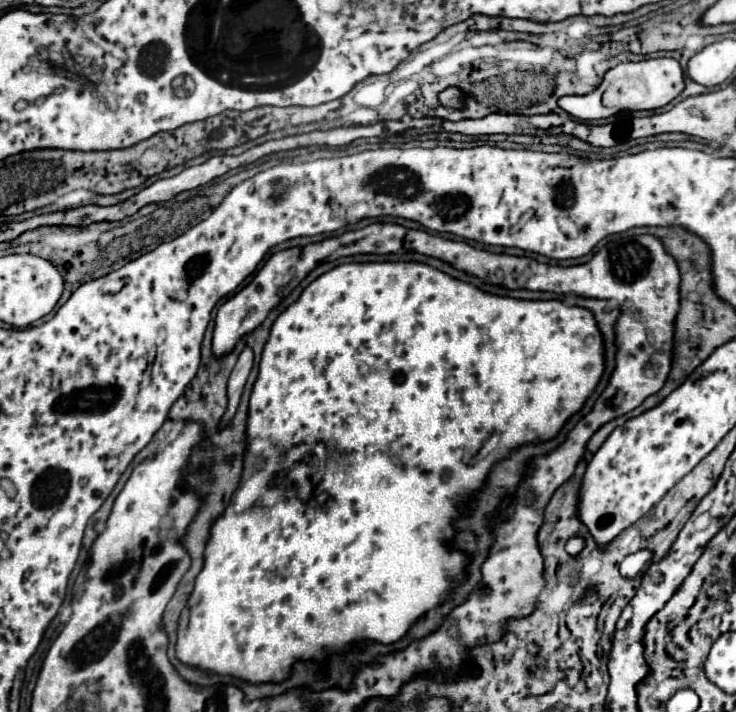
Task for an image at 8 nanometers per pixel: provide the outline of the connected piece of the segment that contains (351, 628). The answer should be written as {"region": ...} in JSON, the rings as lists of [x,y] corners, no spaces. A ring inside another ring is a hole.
{"region":[[[351,262],[351,264],[341,264],[341,266],[333,268],[331,272],[319,276],[315,282],[311,282],[311,284],[305,288],[305,292],[301,294],[301,298],[299,298],[295,304],[291,304],[285,312],[279,314],[279,318],[275,320],[275,324],[273,324],[273,328],[271,328],[269,340],[267,340],[267,344],[265,344],[265,350],[263,350],[263,356],[261,356],[261,364],[259,364],[259,376],[257,376],[257,382],[255,382],[255,386],[253,386],[251,400],[249,400],[247,434],[249,434],[249,438],[265,438],[265,440],[269,440],[275,450],[269,450],[269,452],[267,452],[266,465],[265,458],[261,458],[261,456],[257,456],[253,462],[245,458],[241,482],[231,499],[231,506],[237,514],[235,514],[235,512],[225,512],[225,514],[213,524],[213,528],[211,528],[211,538],[209,538],[207,548],[205,548],[205,566],[203,566],[201,574],[199,574],[197,580],[195,580],[195,590],[193,590],[193,594],[191,594],[193,600],[189,602],[189,608],[185,610],[185,614],[183,614],[183,618],[181,618],[181,624],[179,624],[177,658],[179,658],[181,662],[185,662],[185,664],[191,664],[191,666],[197,666],[197,668],[203,668],[203,670],[211,670],[211,672],[217,672],[217,674],[231,674],[231,676],[237,676],[237,678],[243,678],[243,680],[249,680],[249,682],[281,682],[283,678],[289,676],[291,664],[293,664],[295,660],[299,660],[299,658],[303,658],[303,660],[305,660],[305,658],[323,660],[325,652],[329,652],[329,650],[345,650],[345,648],[349,648],[349,644],[353,644],[355,640],[363,640],[363,638],[371,638],[371,640],[377,640],[377,642],[381,642],[381,644],[391,644],[391,642],[401,640],[401,638],[407,634],[407,630],[411,628],[411,624],[413,624],[417,618],[421,618],[427,610],[431,610],[431,608],[435,608],[437,604],[441,604],[443,598],[447,596],[447,592],[451,590],[451,586],[457,584],[457,582],[461,582],[463,576],[465,576],[467,556],[465,556],[463,552],[457,552],[457,550],[449,552],[449,550],[445,548],[445,542],[453,538],[451,520],[457,516],[457,506],[459,506],[465,498],[469,498],[477,488],[481,488],[481,484],[483,484],[483,480],[487,478],[491,466],[493,466],[497,460],[505,458],[511,448],[515,448],[515,446],[519,446],[519,444],[537,442],[537,440],[547,440],[547,438],[555,436],[555,434],[561,430],[561,426],[567,422],[567,418],[573,416],[577,410],[581,410],[581,406],[585,404],[585,400],[589,398],[589,394],[595,390],[595,386],[597,386],[597,382],[599,382],[599,378],[601,378],[601,374],[603,374],[603,336],[601,336],[601,332],[599,332],[599,328],[597,328],[597,322],[595,322],[593,314],[591,314],[587,308],[565,306],[565,304],[559,302],[559,300],[513,300],[513,298],[493,296],[493,294],[481,292],[481,290],[475,288],[473,284],[455,280],[455,278],[451,278],[451,276],[447,276],[447,274],[443,274],[443,272],[435,270],[435,268],[431,268],[431,266],[415,264],[415,262],[367,262],[367,264]],[[393,350],[399,350],[399,352],[397,352],[399,358],[395,358],[395,360],[391,358],[391,360],[389,360],[385,354],[387,354],[387,352],[393,352]],[[317,444],[325,444],[325,448],[327,448],[327,452],[329,452],[329,458],[327,458],[327,462],[321,466],[321,472],[313,474],[313,478],[311,478],[313,484],[315,484],[315,494],[317,494],[317,492],[329,492],[329,500],[327,500],[325,504],[321,504],[321,506],[317,506],[317,508],[311,508],[311,506],[307,506],[305,500],[293,498],[293,494],[289,492],[289,494],[287,494],[283,500],[279,500],[279,502],[278,500],[264,500],[267,506],[275,505],[273,508],[252,506],[259,497],[263,499],[269,498],[269,495],[271,497],[271,492],[267,492],[268,483],[274,477],[273,475],[280,471],[282,465],[283,472],[287,472],[287,470],[291,470],[291,468],[295,468],[295,466],[299,466],[299,464],[309,464],[309,462],[313,460],[313,448],[315,448]],[[250,463],[251,466],[247,468],[249,474],[255,472],[255,470],[259,471],[255,472],[250,477],[246,477],[246,467]]]}

